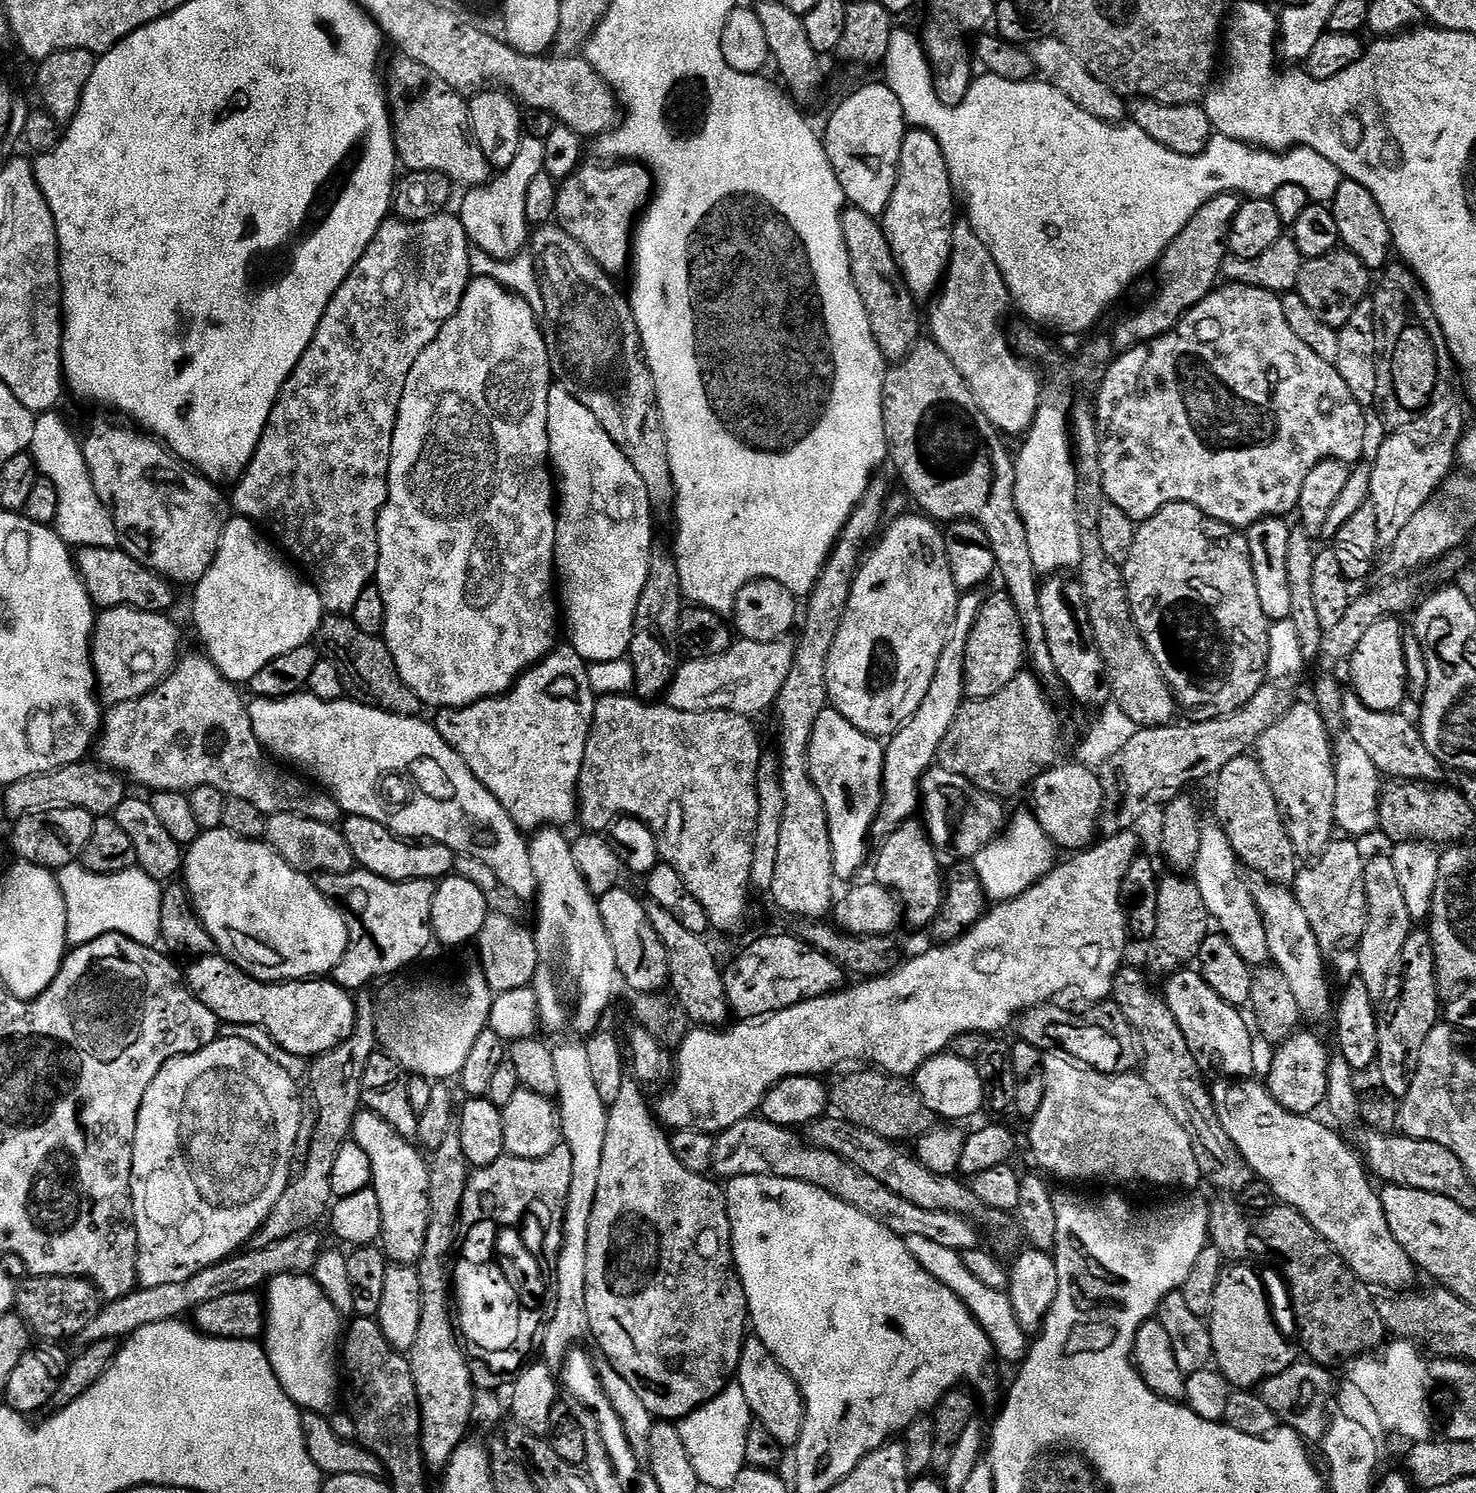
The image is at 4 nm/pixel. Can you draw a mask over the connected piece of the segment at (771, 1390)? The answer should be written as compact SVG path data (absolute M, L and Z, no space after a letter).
M745 1339L744 1349L740 1351L738 1383L746 1394L746 1402L752 1408L752 1415L759 1427L770 1430L770 1434L778 1438L781 1446L794 1446L800 1441L804 1425L804 1396L792 1375L778 1363L774 1354L760 1340Z

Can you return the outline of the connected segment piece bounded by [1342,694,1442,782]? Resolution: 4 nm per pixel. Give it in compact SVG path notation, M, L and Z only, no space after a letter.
M1354 694L1345 695L1342 711L1347 735L1366 750L1380 774L1400 782L1439 781L1442 771L1440 760L1430 754L1419 727L1406 722L1406 718L1401 716L1399 711L1375 712Z

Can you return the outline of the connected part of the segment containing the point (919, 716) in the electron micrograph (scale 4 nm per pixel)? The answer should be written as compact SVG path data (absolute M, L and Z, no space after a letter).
M968 590L963 593L956 607L956 617L948 630L948 640L944 643L942 654L938 658L938 666L934 674L934 682L930 682L930 690L926 690L926 698L922 706L897 732L887 741L884 749L884 799L880 801L880 813L872 826L872 836L883 838L894 830L901 828L906 821L913 819L921 807L920 781L925 772L937 763L940 747L959 714L960 707L966 703L964 695L964 659L966 658L966 642L970 630L980 613L981 593Z

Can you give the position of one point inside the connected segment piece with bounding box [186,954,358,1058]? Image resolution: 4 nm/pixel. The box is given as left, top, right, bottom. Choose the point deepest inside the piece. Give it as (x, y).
(310, 1017)

